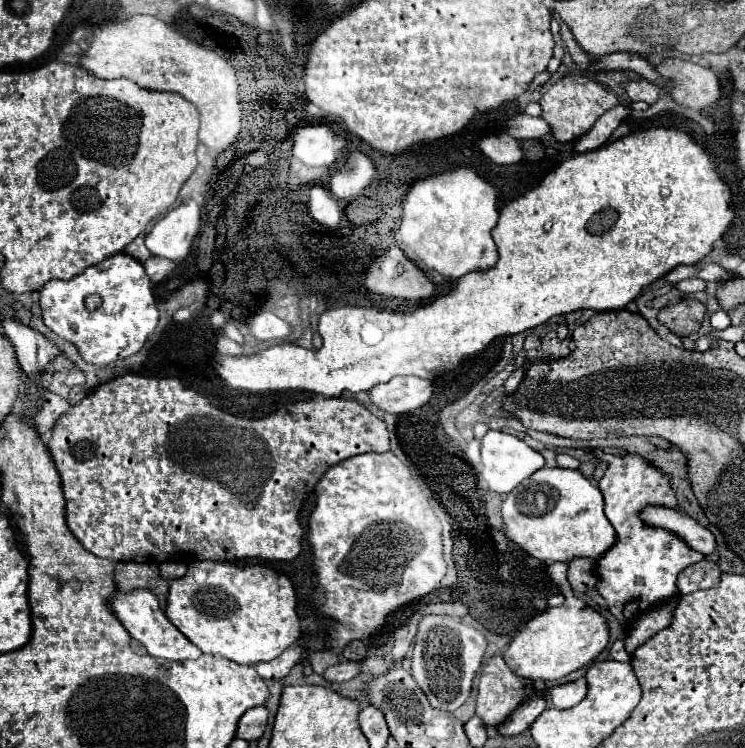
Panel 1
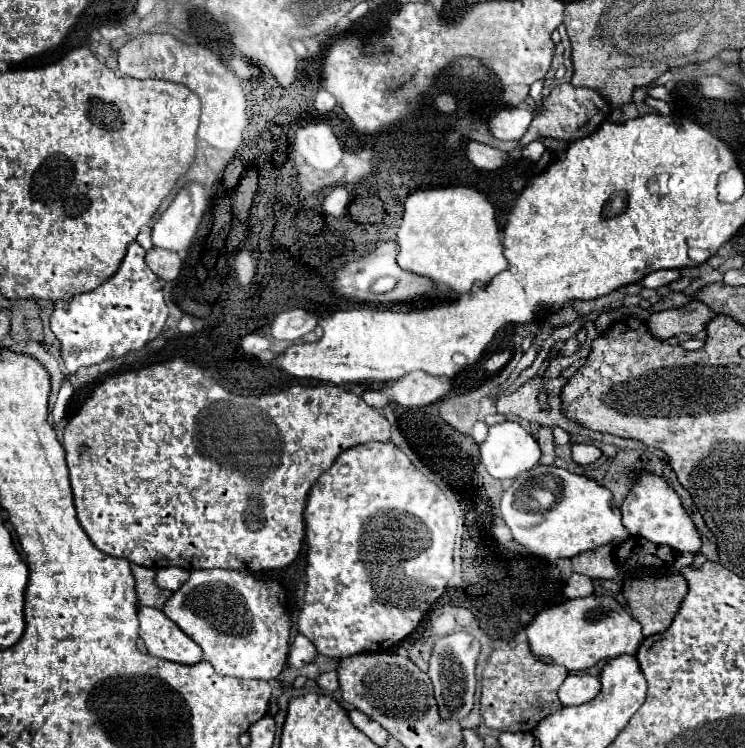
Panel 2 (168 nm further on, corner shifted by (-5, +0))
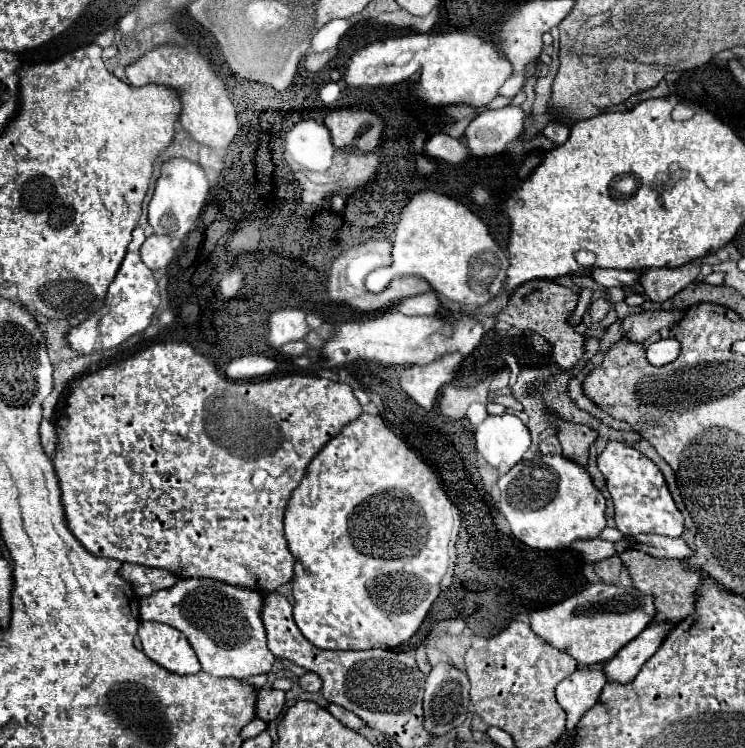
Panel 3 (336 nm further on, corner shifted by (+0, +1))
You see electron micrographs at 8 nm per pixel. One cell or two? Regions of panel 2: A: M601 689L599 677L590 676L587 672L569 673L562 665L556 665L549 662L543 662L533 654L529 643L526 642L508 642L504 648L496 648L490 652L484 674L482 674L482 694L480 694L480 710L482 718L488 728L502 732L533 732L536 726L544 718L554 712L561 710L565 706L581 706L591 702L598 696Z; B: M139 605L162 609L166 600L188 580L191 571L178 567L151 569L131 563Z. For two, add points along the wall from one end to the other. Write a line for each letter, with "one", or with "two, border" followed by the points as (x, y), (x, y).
A: two, border (569, 673), (557, 690), (557, 697), (563, 706)
B: two, border (155, 569), (154, 582), (170, 593)

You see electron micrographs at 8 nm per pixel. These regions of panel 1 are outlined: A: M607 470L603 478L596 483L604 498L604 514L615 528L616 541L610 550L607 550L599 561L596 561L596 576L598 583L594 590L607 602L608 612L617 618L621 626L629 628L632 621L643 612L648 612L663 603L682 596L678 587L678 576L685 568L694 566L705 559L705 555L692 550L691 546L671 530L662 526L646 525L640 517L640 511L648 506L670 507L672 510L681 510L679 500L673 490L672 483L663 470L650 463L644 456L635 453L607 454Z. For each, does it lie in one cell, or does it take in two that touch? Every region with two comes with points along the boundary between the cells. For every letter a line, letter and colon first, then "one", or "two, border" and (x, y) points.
A: one

